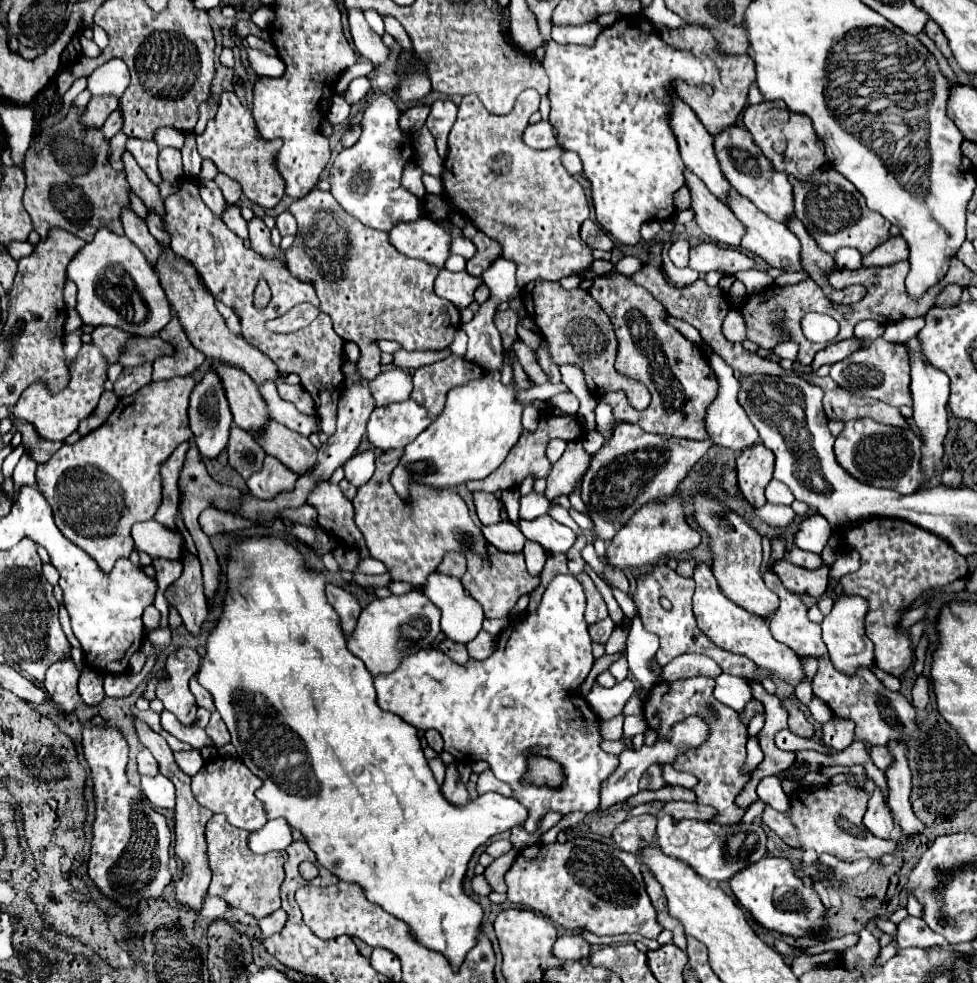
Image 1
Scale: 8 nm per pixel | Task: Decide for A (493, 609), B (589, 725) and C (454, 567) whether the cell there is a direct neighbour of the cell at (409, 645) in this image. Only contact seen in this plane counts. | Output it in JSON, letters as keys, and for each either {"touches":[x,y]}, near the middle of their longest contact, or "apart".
{"A":"apart","B":{"touches":[401,661]},"C":"apart"}

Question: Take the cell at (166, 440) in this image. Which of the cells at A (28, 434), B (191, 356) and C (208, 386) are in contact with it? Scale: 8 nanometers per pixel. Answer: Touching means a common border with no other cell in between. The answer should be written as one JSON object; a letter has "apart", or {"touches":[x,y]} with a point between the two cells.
{"A":{"touches":[51,456]},"B":{"touches":[171,377]},"C":{"touches":[187,410]}}

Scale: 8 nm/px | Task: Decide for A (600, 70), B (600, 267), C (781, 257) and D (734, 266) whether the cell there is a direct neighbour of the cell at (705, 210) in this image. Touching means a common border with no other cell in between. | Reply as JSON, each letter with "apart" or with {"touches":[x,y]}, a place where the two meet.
{"A":{"touches":[683,176]},"B":"apart","C":{"touches":[738,220]},"D":{"touches":[721,244]}}

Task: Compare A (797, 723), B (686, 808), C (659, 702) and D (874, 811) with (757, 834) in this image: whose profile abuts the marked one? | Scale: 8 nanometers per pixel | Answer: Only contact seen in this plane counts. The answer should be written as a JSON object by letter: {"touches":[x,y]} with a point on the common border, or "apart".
{"A":"apart","B":{"touches":[684,818]},"C":{"touches":[724,824]},"D":"apart"}

